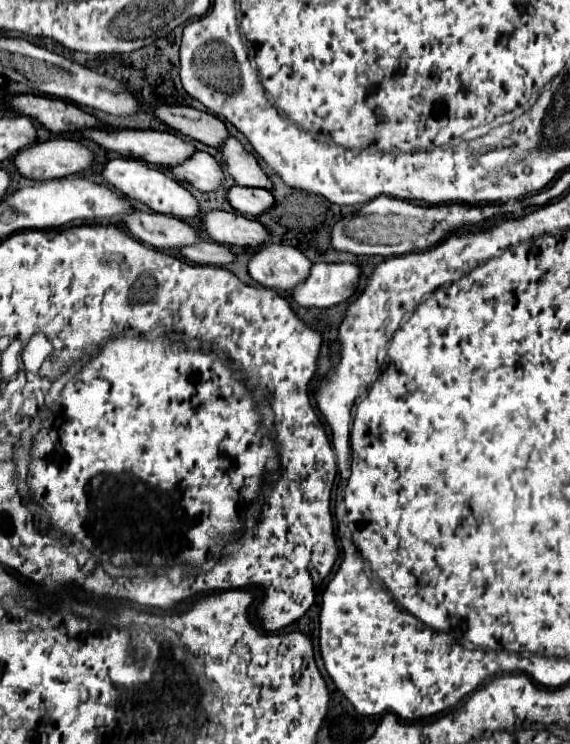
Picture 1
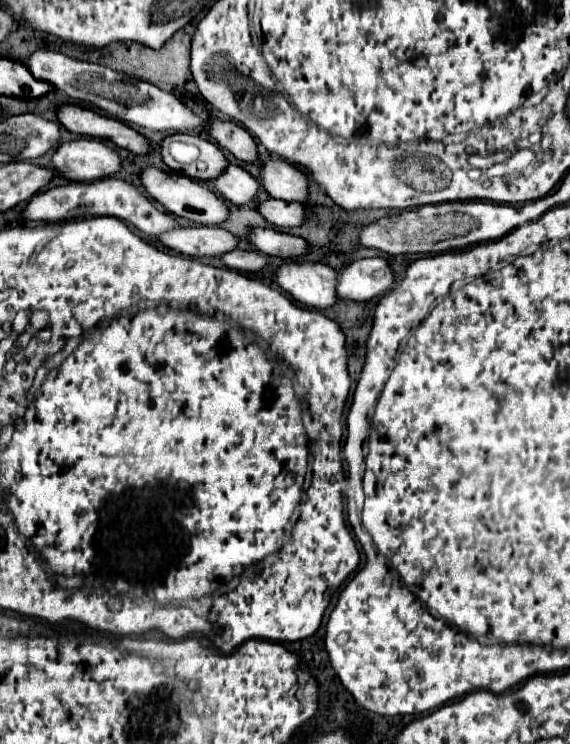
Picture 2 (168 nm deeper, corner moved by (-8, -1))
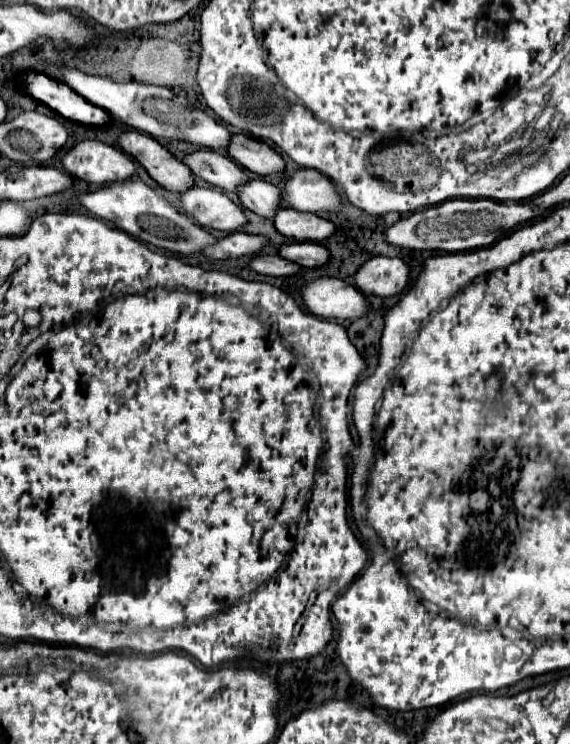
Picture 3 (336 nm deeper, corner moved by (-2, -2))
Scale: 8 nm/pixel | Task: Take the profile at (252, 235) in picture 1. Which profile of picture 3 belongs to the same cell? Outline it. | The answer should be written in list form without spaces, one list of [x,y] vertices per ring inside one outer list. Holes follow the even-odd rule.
[[[294,241],[278,245],[278,255],[300,267],[320,267],[328,261],[328,249],[312,241]]]

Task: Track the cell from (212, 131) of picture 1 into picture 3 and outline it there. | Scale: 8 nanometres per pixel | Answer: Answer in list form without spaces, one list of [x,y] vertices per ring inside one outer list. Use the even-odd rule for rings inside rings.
[[[236,133],[230,137],[228,155],[236,163],[240,163],[244,169],[248,169],[256,175],[268,175],[268,173],[282,173],[284,171],[282,157],[268,143],[262,143],[256,137],[250,137],[244,133]]]

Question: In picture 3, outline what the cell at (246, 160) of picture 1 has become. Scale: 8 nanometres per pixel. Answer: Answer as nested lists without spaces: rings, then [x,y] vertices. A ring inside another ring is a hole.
[[[298,169],[292,171],[284,183],[284,203],[298,211],[338,211],[340,197],[326,179],[316,169]]]

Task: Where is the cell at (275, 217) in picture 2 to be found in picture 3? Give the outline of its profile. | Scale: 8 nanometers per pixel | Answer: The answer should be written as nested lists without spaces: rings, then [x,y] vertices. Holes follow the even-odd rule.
[[[280,207],[272,221],[284,237],[292,237],[296,241],[320,241],[334,229],[334,223],[318,217],[316,213],[302,213],[290,207]]]

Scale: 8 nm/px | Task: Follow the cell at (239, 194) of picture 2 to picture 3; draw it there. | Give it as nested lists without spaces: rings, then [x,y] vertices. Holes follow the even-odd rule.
[[[248,179],[238,187],[236,195],[244,209],[272,219],[274,211],[278,209],[282,191],[262,179]]]

